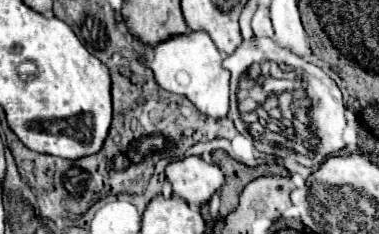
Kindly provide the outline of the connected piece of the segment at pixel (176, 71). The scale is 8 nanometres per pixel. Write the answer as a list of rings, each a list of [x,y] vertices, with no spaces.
[[[188,31],[186,35],[172,37],[156,47],[148,47],[148,45],[140,43],[138,39],[134,39],[134,47],[144,57],[144,63],[148,67],[152,67],[154,77],[162,89],[176,93],[176,95],[184,95],[186,99],[190,99],[196,105],[196,109],[200,113],[204,113],[212,119],[224,119],[228,115],[230,73],[222,67],[222,61],[224,61],[222,53],[214,47],[214,41],[206,33]]]

